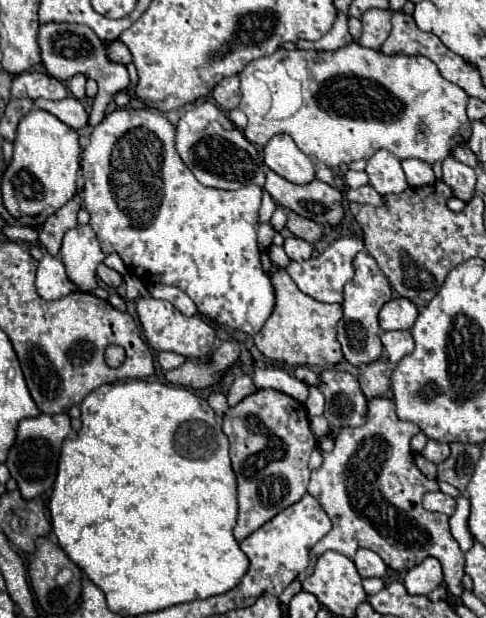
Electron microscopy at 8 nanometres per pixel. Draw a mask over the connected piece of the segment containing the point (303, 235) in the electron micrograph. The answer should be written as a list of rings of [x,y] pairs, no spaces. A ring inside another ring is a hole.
[[[287,212],[287,228],[291,230],[291,234],[295,234],[297,238],[313,244],[321,238],[323,230],[319,224],[315,224],[313,220],[307,220],[295,212]]]

